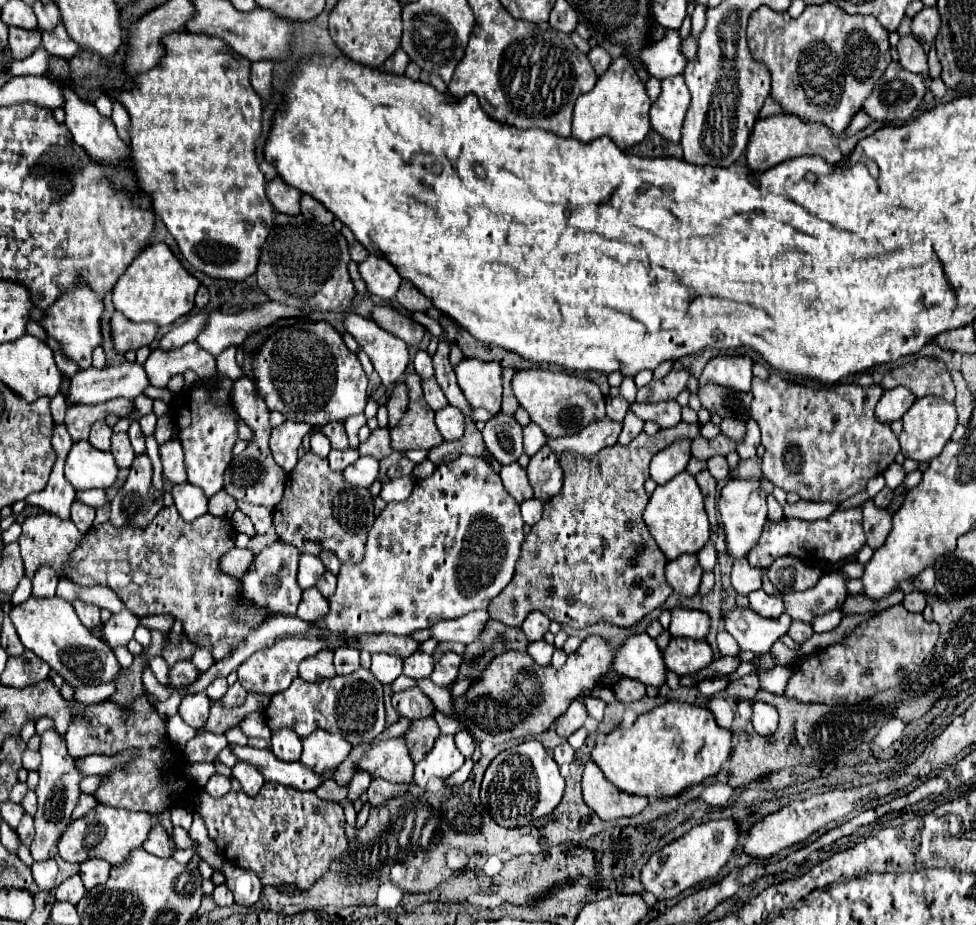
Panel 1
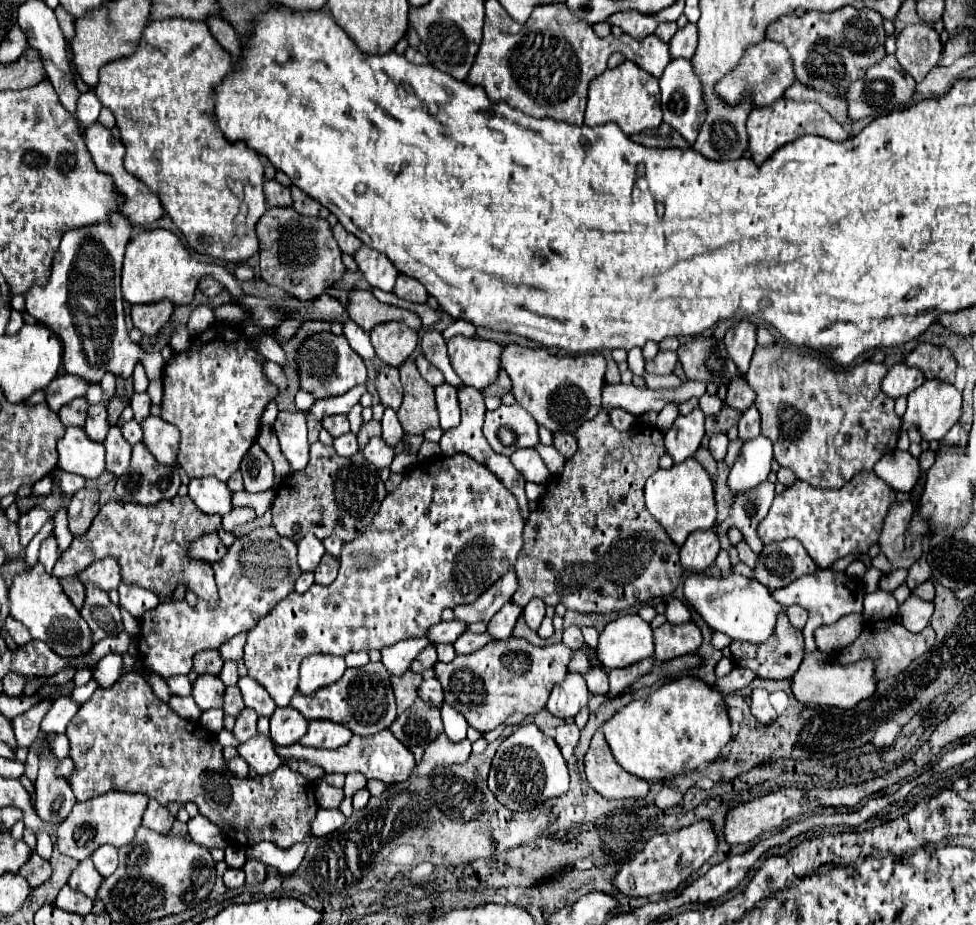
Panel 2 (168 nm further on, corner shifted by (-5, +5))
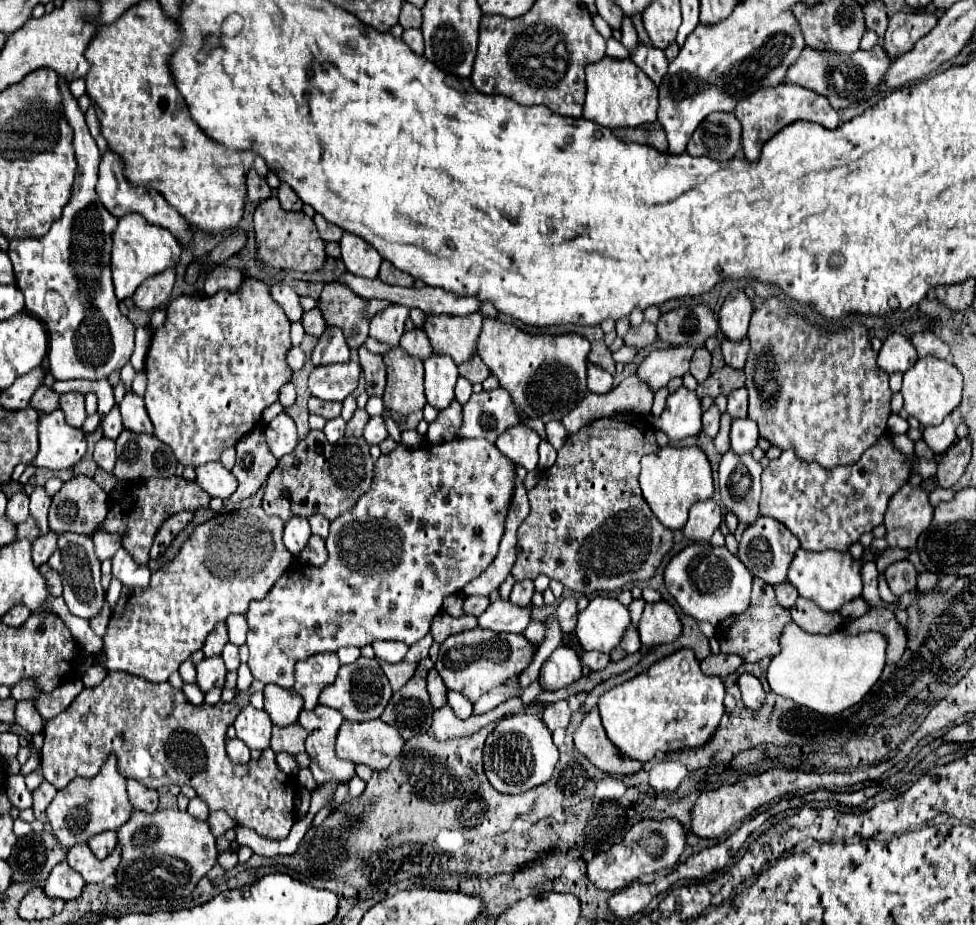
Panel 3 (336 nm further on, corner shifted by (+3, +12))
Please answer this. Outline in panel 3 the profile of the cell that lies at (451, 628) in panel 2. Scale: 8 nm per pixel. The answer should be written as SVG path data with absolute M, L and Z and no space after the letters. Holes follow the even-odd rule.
M469 596L463 604L465 608L465 614L473 614L473 616L479 616L487 606L489 606L489 596Z

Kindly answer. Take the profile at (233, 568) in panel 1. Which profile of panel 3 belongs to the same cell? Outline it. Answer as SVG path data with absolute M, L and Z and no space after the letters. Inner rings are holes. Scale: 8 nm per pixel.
M177 512L173 516L169 516L169 520L165 520L165 524L161 524L161 528L157 530L157 536L153 540L153 548L151 548L151 558L159 558L159 554L171 544L171 540L181 532L181 528L193 518L193 512Z

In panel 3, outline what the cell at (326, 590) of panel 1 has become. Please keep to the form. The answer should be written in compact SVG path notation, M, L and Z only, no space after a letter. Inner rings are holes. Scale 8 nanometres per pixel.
M311 536L309 544L305 546L305 552L301 552L301 556L297 556L297 560L301 560L303 564L311 564L311 566L323 566L327 560L327 548L325 548L325 540L321 536Z

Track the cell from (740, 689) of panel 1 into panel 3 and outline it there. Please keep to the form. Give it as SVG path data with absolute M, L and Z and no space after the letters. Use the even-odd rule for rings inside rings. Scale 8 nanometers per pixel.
M709 654L707 658L701 660L701 670L709 676L719 676L725 678L727 674L735 672L741 666L741 658L733 654Z

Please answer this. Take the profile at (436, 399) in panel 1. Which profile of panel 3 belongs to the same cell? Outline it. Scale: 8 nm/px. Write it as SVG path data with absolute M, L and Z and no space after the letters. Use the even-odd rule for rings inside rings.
M413 328L413 330L405 332L405 334L401 336L401 340L399 340L399 346L401 346L405 352L409 352L411 356L419 358L419 360L425 360L427 356L433 354L431 344L429 344L429 338L427 338L425 332L419 330L419 328Z

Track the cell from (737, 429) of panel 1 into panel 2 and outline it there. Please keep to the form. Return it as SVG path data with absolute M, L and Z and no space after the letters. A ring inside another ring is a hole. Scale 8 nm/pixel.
M745 377L733 379L733 381L729 383L729 391L727 391L725 403L729 403L729 407L737 409L739 413L745 413L745 411L755 403L755 393L753 393L753 389L747 385Z

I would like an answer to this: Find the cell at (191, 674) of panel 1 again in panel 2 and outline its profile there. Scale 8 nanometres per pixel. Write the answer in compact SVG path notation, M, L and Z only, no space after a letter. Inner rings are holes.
M201 651L193 657L193 671L197 675L219 675L223 661L217 651Z

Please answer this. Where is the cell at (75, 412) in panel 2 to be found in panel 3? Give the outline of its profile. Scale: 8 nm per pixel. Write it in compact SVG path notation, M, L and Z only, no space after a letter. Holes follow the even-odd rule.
M41 386L33 394L33 400L29 400L29 406L37 408L37 412L53 412L59 408L59 394L55 394L49 386Z

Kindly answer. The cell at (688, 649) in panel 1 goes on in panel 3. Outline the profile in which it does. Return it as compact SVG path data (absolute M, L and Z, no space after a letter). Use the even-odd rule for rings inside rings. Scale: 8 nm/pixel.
M659 600L653 604L645 604L637 630L645 646L659 646L665 642L673 642L681 634L681 622L673 606L665 600Z

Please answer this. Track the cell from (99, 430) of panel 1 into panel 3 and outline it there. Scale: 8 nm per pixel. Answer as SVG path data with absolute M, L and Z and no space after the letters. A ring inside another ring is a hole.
M67 392L67 394L61 394L59 400L61 400L61 410L65 414L65 422L73 428L81 428L83 420L87 418L85 396L79 392Z

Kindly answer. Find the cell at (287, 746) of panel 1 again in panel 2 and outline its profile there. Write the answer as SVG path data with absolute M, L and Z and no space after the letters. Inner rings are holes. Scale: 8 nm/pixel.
M277 707L271 715L271 739L275 745L299 743L307 731L307 719L293 707Z

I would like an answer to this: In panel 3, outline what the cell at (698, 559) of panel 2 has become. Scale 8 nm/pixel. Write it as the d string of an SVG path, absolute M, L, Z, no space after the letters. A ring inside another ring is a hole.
M713 498L701 500L693 504L693 508L689 510L689 520L683 528L683 534L689 540L709 540L713 532L719 528L721 520L723 520L721 506Z

